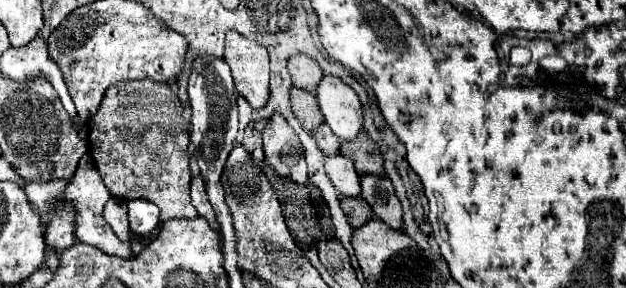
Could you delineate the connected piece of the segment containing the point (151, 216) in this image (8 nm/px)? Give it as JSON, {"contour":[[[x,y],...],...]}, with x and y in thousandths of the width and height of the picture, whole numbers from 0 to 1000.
{"contour":[[[230,691],[204,698],[204,788],[208,788],[208,809],[214,823],[236,816],[252,774],[256,774],[256,760],[252,760],[249,712],[243,712]]]}

